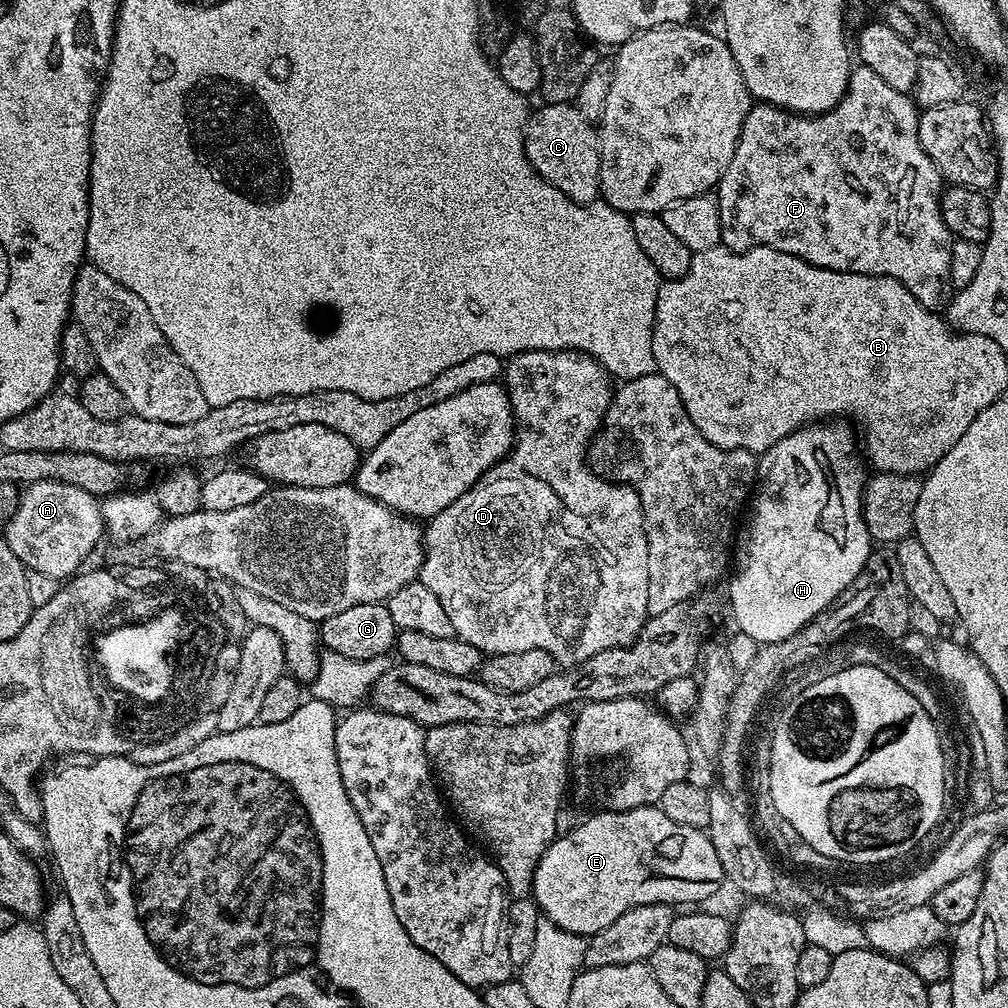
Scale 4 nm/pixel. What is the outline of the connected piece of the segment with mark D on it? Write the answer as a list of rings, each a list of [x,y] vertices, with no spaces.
[[[575,350],[519,352],[503,365],[502,383],[508,393],[508,400],[512,403],[512,415],[516,417],[516,439],[512,451],[498,461],[466,495],[427,521],[423,529],[424,561],[418,580],[426,586],[426,590],[430,590],[430,594],[434,594],[434,598],[438,598],[438,602],[442,602],[442,610],[446,610],[446,615],[450,618],[453,633],[461,640],[470,642],[470,646],[478,646],[481,654],[497,656],[522,650],[546,650],[557,665],[578,666],[586,658],[602,650],[625,648],[626,645],[633,644],[636,635],[644,628],[644,621],[649,617],[650,570],[642,502],[628,484],[617,484],[608,478],[603,480],[583,464],[590,441],[599,433],[604,415],[608,412],[614,384],[608,371],[593,356]]]

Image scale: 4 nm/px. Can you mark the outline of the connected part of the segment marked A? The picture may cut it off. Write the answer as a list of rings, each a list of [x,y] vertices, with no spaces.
[[[39,480],[21,491],[19,506],[4,531],[7,545],[25,568],[59,581],[66,580],[85,565],[84,560],[104,538],[103,505],[81,487],[57,480]]]

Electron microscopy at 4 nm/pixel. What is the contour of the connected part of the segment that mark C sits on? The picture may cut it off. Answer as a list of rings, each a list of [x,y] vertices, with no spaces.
[[[545,103],[531,113],[524,128],[526,158],[550,186],[562,190],[574,202],[593,203],[600,196],[600,134],[597,125],[577,110],[575,103]]]

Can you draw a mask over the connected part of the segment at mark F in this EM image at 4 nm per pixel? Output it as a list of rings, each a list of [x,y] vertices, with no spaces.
[[[863,66],[853,67],[848,75],[848,89],[838,102],[838,106],[818,116],[801,116],[798,112],[788,112],[784,108],[775,108],[772,104],[753,103],[742,122],[734,158],[730,158],[730,166],[726,166],[718,191],[715,193],[720,207],[720,244],[732,252],[745,252],[751,248],[782,250],[786,254],[794,254],[810,262],[815,268],[825,268],[835,272],[889,276],[902,282],[902,286],[906,286],[906,290],[910,290],[910,294],[914,294],[914,298],[918,298],[918,302],[924,308],[943,309],[954,292],[950,282],[950,250],[954,237],[946,222],[942,222],[940,213],[942,177],[932,159],[926,154],[926,150],[922,150],[918,142],[919,121],[918,105],[909,93],[894,90],[894,86],[882,82],[882,78],[874,74],[874,70]]]

